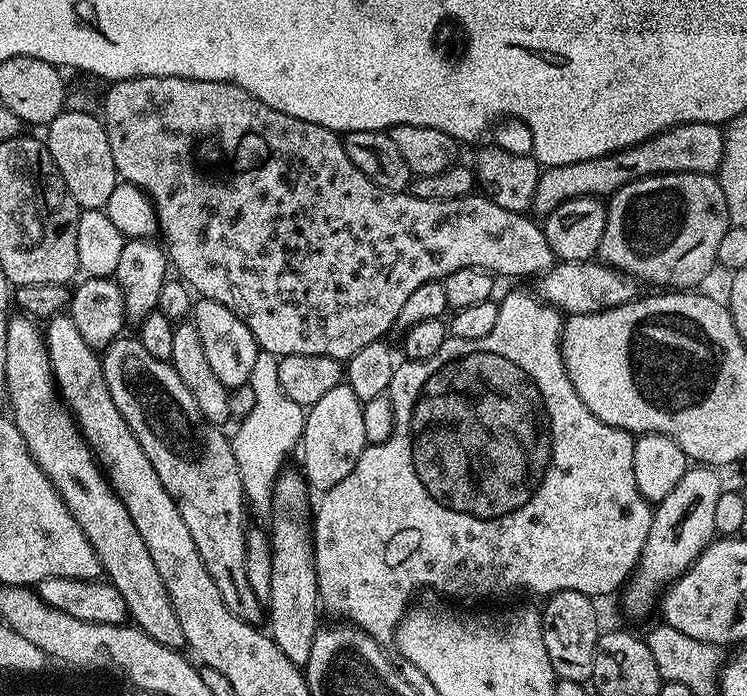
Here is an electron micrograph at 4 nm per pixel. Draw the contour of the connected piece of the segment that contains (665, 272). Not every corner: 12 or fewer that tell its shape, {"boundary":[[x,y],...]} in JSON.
{"boundary":[[667,172],[607,201],[599,259],[692,290],[730,227],[715,175]]}

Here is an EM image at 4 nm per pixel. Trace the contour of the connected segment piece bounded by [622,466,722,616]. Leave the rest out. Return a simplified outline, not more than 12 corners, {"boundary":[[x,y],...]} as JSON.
{"boundary":[[688,472],[655,505],[650,538],[622,589],[650,615],[717,535],[722,484]]}

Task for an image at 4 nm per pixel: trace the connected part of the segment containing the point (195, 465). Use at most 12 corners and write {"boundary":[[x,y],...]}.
{"boundary":[[135,335],[102,352],[114,406],[198,546],[222,602],[246,572],[232,441]]}

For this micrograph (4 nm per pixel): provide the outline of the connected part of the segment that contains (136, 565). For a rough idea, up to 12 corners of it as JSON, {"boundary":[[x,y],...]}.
{"boundary":[[8,318],[8,404],[131,623],[182,622],[56,387],[44,328]]}

